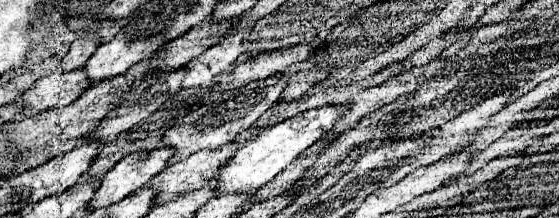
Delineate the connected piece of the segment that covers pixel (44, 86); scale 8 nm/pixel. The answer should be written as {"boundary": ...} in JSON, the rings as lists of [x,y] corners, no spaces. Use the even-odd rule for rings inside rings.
{"boundary":[[[84,70],[54,72],[38,80],[34,88],[24,92],[24,114],[40,114],[50,108],[68,106],[90,86],[92,78]]]}

